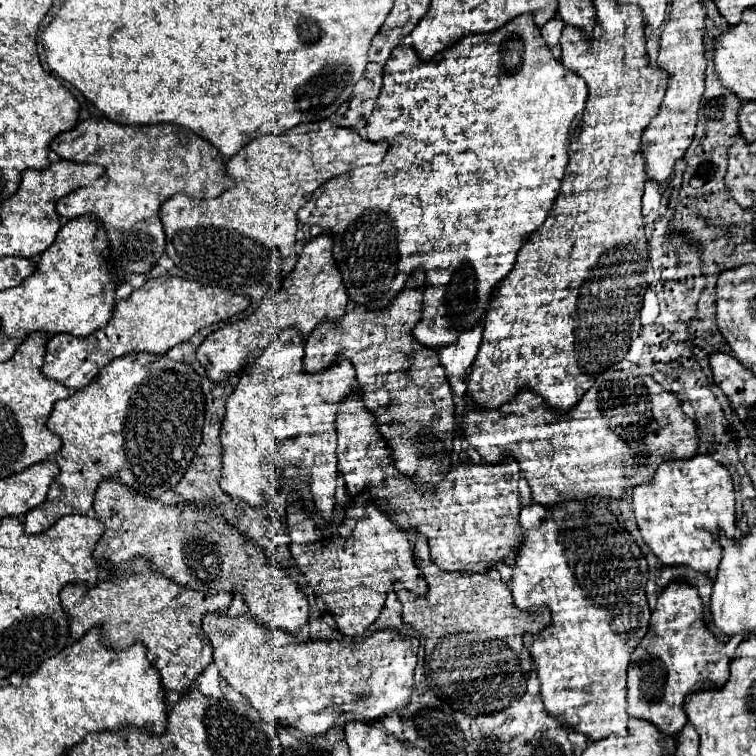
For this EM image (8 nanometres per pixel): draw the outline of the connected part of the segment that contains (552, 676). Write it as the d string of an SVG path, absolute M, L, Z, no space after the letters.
M563 501L559 505L555 505L551 509L553 517L545 519L545 525L535 529L535 531L527 531L521 543L521 551L519 557L515 561L515 569L513 569L513 583L511 583L511 593L515 599L515 605L527 613L535 613L535 611L543 611L549 609L551 611L551 625L547 629L543 629L539 635L535 637L527 637L525 639L525 647L531 653L531 659L535 663L535 673L537 679L541 683L541 699L543 705L547 709L547 713L551 717L557 717L561 723L569 725L571 731L579 731L583 733L589 741L601 741L609 735L625 735L627 729L627 721L629 715L625 713L625 683L627 683L627 667L631 663L631 653L635 651L635 647L641 643L643 635L647 633L647 625L649 625L649 605L647 605L647 597L645 597L645 583L647 583L647 561L641 555L637 543L629 537L629 533L617 523L617 519L613 517L613 513L607 509L607 505L603 501Z

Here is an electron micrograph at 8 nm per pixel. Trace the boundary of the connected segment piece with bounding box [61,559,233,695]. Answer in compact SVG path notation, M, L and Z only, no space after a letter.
M143 559L133 561L131 567L135 569L131 577L103 581L93 589L67 585L61 591L61 607L67 613L71 635L79 641L89 629L99 627L101 641L109 649L127 649L133 643L143 643L147 647L149 663L161 675L163 689L183 695L213 661L211 643L201 629L203 617L207 613L227 611L233 595L205 595L201 591L181 589L181 585L153 573Z

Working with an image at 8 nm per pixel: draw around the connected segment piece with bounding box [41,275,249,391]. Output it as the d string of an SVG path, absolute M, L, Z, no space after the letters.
M169 275L149 279L127 299L117 301L109 323L91 333L89 337L79 339L73 335L53 335L47 341L47 353L41 373L47 379L63 383L69 391L79 391L87 387L99 373L99 369L103 369L113 359L141 351L165 355L175 345L189 341L189 337L193 337L199 329L231 319L237 313L245 311L247 305L247 297L233 295L221 287L201 285L197 281Z

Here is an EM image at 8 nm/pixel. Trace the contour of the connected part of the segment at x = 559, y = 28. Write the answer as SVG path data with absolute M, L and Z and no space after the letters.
M555 15L551 21L547 21L547 23L541 27L541 37L545 39L545 43L547 43L549 47L555 47L555 45L559 43L561 33L563 33L563 27L565 27L565 23L561 21L559 15Z

